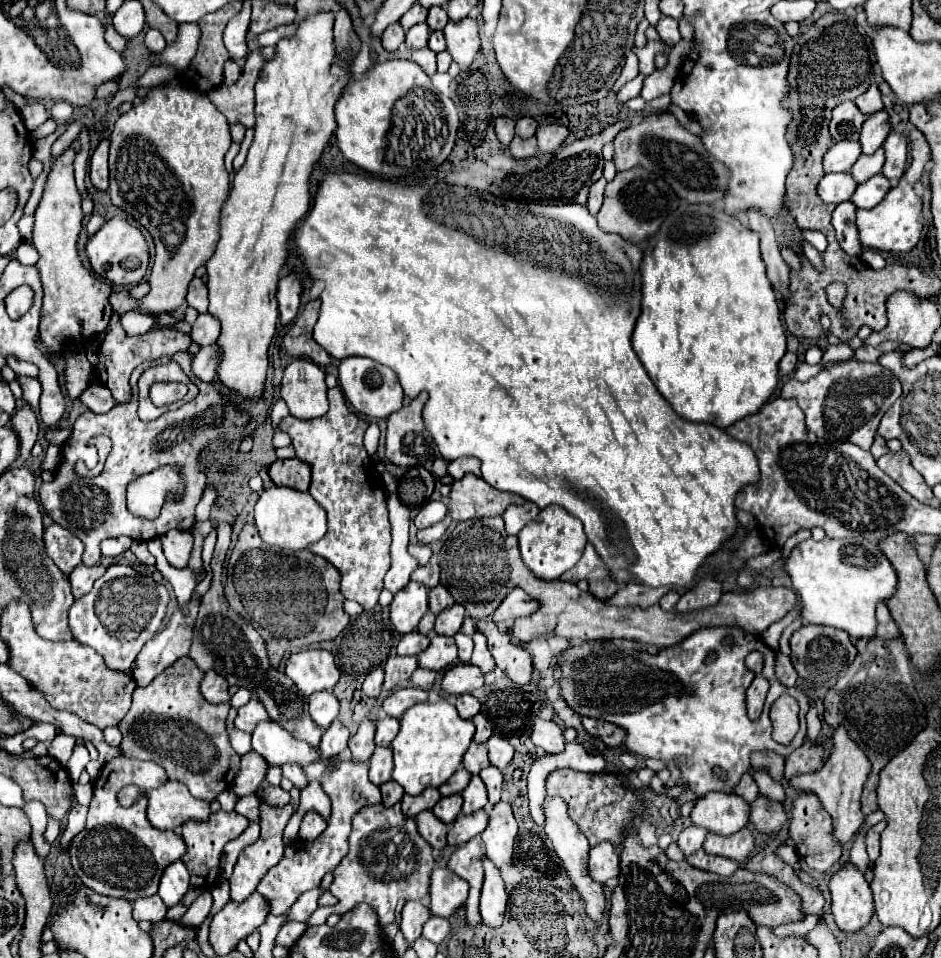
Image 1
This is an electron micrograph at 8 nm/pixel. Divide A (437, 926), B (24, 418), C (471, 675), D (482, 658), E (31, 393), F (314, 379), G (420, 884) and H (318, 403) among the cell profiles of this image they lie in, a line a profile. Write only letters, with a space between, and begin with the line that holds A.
A
B
C
D
E
F H
G

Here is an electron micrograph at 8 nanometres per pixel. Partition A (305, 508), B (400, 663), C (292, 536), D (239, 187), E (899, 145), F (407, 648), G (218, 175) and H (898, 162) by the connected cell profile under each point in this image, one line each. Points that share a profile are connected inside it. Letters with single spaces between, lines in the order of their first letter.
A C
B
D
E H
F
G

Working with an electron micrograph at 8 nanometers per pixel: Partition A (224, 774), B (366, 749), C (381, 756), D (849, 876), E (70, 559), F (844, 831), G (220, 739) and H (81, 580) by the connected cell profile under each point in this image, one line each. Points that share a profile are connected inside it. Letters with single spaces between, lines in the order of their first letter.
A G
B
C
D
E
F
H

